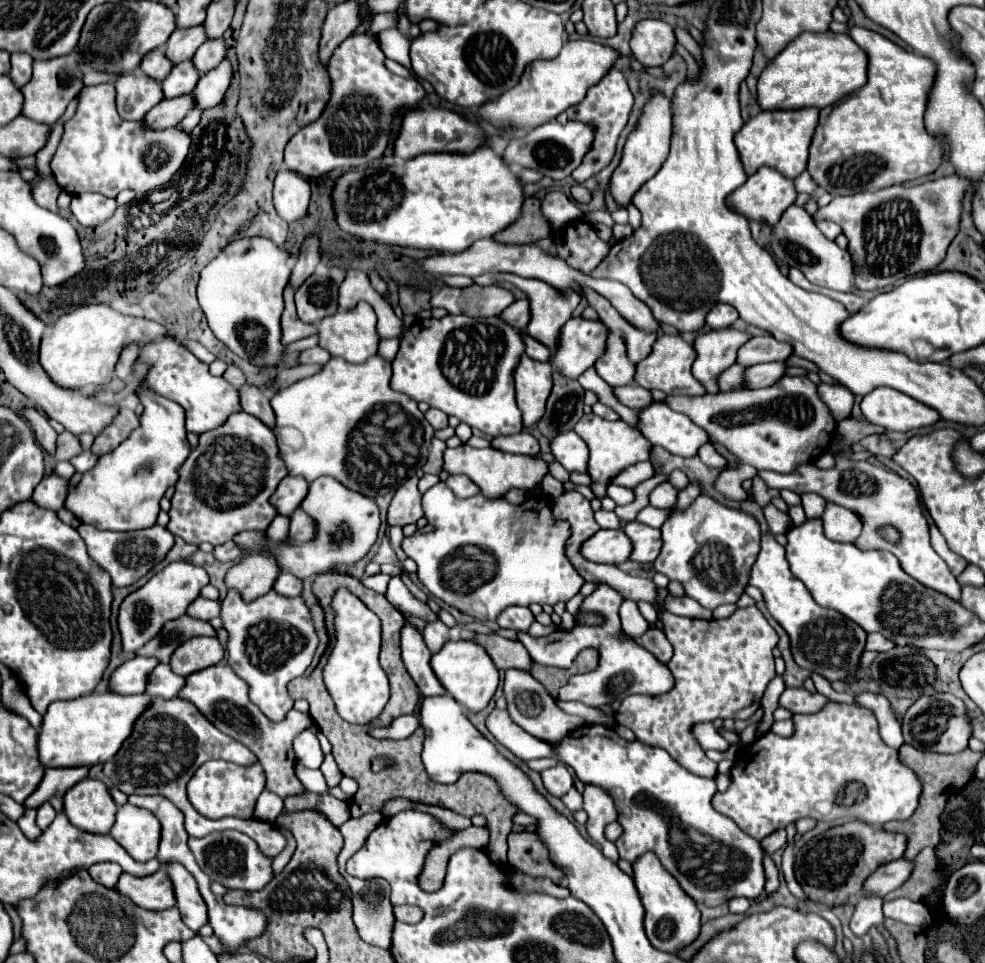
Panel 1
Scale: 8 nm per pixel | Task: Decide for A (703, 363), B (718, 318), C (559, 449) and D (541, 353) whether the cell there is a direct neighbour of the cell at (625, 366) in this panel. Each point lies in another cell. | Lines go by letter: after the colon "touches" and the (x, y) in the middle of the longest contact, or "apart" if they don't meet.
A: apart
B: apart
C: apart
D: apart

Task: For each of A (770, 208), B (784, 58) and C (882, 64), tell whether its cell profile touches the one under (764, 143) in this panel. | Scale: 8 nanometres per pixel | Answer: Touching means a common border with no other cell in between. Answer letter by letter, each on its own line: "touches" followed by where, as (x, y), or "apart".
A: touches (773, 168)
B: touches (790, 110)
C: touches (809, 144)

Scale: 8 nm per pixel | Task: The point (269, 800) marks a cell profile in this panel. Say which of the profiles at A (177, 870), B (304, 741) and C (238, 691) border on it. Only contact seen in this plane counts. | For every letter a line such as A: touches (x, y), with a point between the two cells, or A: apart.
A: apart
B: apart
C: touches (274, 793)

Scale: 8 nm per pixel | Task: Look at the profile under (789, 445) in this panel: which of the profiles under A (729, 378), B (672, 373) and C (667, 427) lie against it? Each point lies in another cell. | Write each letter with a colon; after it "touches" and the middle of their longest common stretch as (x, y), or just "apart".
A: touches (728, 390)
B: touches (686, 395)
C: touches (688, 417)

